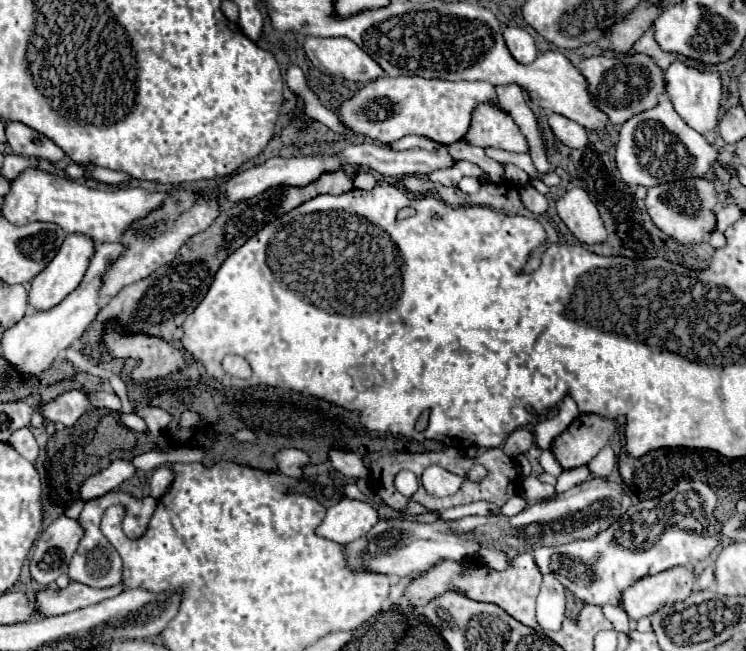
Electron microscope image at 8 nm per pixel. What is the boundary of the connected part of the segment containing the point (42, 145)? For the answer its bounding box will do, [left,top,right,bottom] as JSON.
[6,122,64,162]

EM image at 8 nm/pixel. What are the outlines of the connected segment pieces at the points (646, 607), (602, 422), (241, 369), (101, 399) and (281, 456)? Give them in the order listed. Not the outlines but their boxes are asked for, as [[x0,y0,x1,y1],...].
[[620,566,694,620],[552,414,616,470],[222,356,252,378],[88,392,120,412],[276,450,308,476]]

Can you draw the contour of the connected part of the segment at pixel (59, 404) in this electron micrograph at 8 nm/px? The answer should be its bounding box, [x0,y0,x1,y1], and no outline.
[38,390,90,426]

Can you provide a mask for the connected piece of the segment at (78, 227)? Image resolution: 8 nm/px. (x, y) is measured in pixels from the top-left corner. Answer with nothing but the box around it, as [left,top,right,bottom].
[4,168,168,242]

